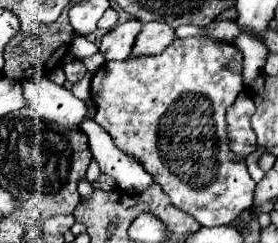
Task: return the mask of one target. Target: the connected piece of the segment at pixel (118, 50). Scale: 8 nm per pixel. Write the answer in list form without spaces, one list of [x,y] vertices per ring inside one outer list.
[[[130,19],[122,25],[116,25],[112,31],[108,31],[100,43],[100,53],[104,55],[104,59],[106,61],[128,59],[140,29],[142,29],[142,23],[138,19]]]

